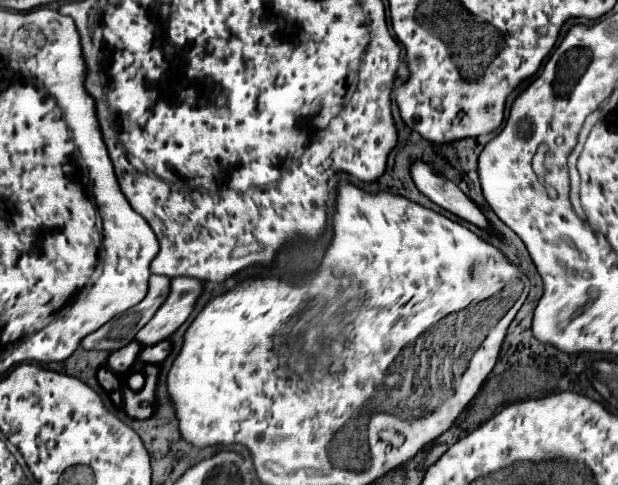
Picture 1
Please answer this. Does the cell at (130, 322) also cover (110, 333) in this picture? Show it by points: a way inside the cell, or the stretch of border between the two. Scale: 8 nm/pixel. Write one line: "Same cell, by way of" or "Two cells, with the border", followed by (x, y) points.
Same cell, by way of (120, 326)

